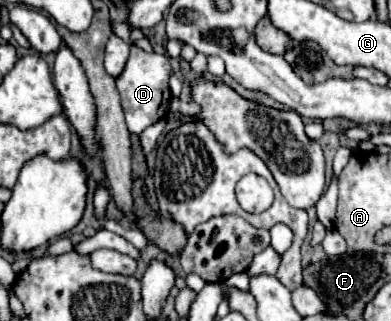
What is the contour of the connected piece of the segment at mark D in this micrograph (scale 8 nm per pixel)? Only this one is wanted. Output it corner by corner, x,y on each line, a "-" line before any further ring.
130,44
130,58
122,74
116,78
116,88
122,96
126,124
132,130
132,134
142,134
144,128
158,122
160,118
166,118
172,100
172,94
168,90
168,76
170,76
170,62
164,54
156,54
156,52
148,54
136,44

